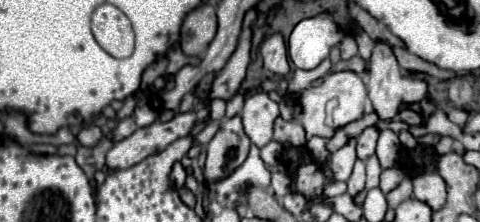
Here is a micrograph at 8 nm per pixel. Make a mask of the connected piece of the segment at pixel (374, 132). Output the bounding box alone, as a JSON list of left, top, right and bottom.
[356,127,380,161]

